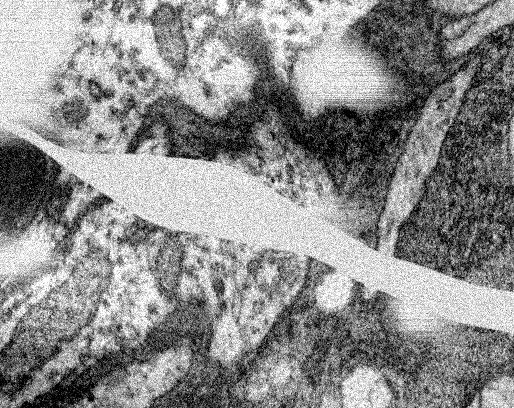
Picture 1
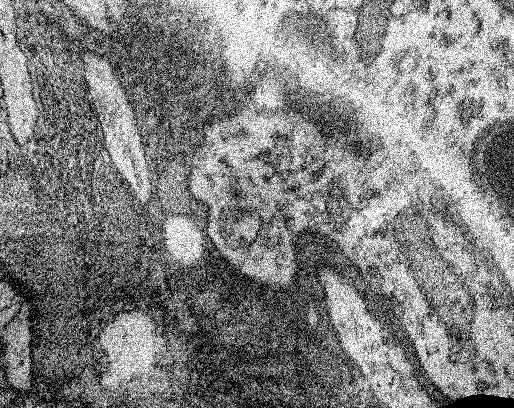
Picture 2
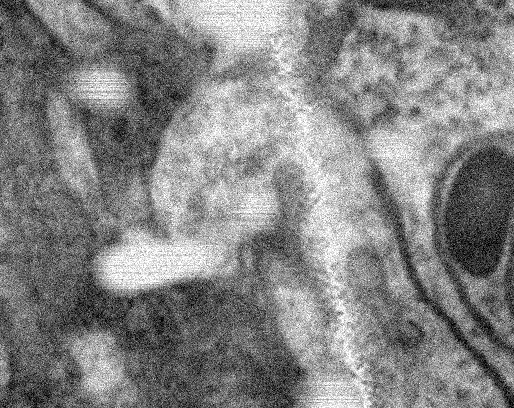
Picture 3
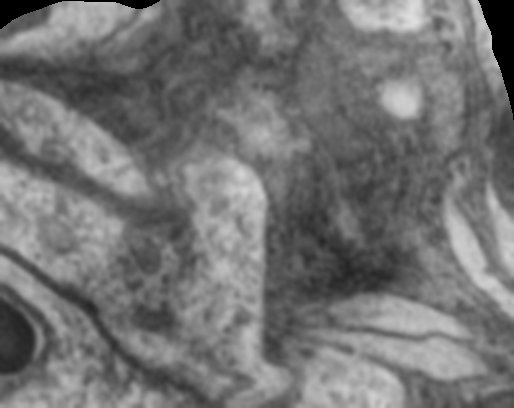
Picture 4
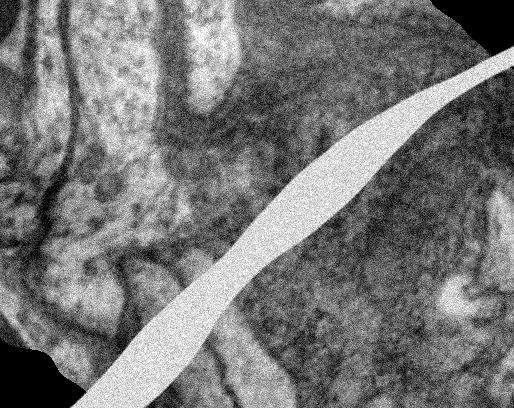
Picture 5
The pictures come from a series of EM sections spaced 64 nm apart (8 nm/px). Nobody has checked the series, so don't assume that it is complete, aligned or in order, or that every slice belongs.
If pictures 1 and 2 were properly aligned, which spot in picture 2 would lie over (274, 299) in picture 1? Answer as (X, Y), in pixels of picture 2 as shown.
(242, 250)

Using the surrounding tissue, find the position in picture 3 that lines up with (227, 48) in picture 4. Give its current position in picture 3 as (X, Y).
(146, 354)

